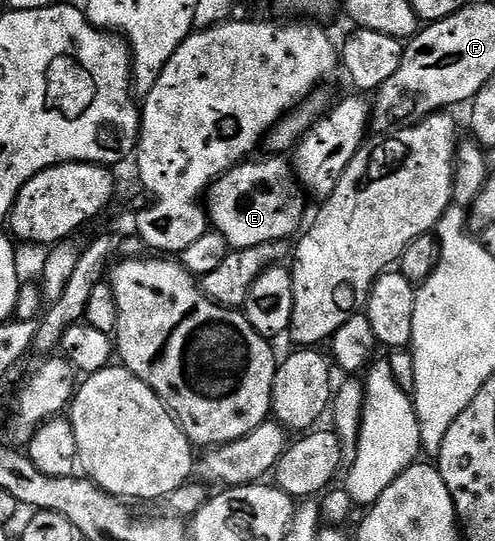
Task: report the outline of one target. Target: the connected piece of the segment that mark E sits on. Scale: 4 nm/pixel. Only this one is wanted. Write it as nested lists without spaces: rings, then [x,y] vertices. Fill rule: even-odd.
[[[275,154],[270,158],[272,160],[248,159],[210,181],[211,189],[205,199],[207,219],[210,227],[219,231],[228,249],[249,250],[249,246],[271,244],[274,240],[286,241],[287,236],[294,237],[304,227],[303,211],[307,204],[297,191],[293,169],[282,155]]]

